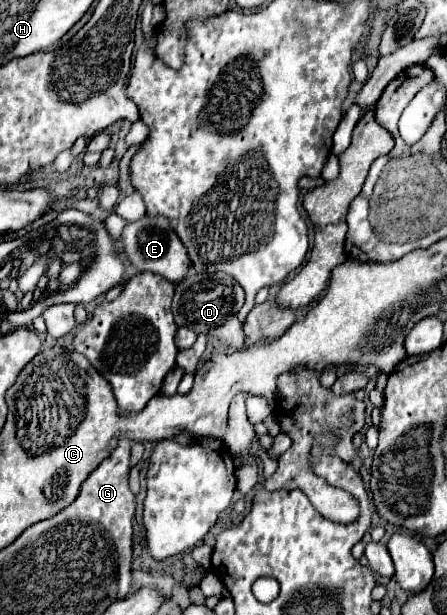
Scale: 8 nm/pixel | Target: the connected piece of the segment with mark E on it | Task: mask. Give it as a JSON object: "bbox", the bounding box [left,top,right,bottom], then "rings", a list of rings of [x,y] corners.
{"bbox":[122,215,190,283],"rings":[[[144,215],[142,219],[128,223],[122,231],[122,245],[124,251],[130,259],[130,263],[138,269],[138,271],[152,271],[162,275],[164,279],[168,279],[170,283],[180,283],[188,271],[190,259],[186,255],[186,247],[180,241],[180,237],[174,233],[170,221],[166,217],[150,217]]]}

